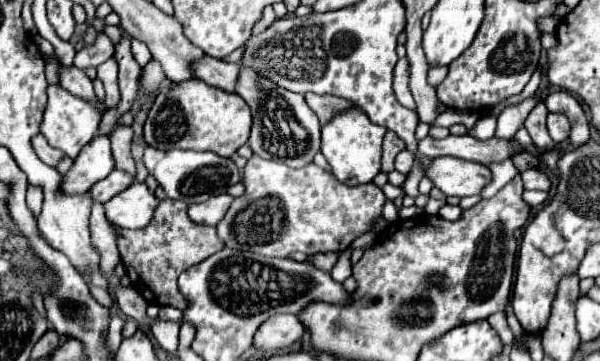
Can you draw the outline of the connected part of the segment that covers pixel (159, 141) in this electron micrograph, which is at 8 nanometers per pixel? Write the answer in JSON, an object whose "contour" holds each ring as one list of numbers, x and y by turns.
{"contour":[[199,79,183,83,169,83,161,87,147,113,145,141,155,149,191,149,213,151,221,157,231,157,241,145,247,143,251,131,251,111,247,103,223,89,209,87]]}

